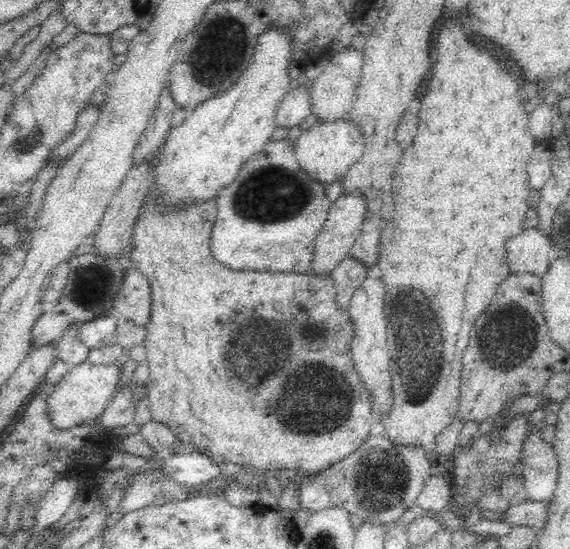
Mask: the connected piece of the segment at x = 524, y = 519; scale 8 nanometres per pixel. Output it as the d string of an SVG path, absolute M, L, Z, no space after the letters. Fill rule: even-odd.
M530 499L510 506L504 512L504 520L508 522L511 527L528 526L536 530L537 533L543 530L548 519L547 504L543 502L534 502Z

